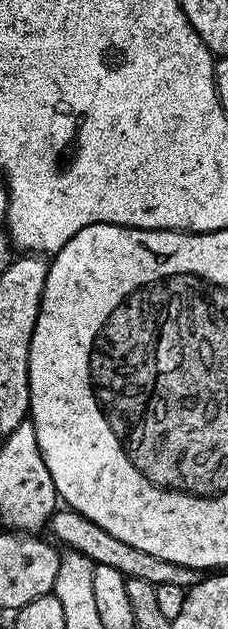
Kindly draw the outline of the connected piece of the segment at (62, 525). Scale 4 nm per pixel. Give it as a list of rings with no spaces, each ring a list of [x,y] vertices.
[[[59,509],[54,512],[48,524],[48,531],[51,531],[49,534],[63,548],[84,553],[95,565],[112,565],[112,569],[116,569],[127,579],[148,581],[155,587],[180,585],[189,589],[196,586],[204,577],[203,572],[192,569],[188,565],[176,565],[172,561],[164,561],[160,557],[152,557],[152,553],[132,549],[132,545],[124,545],[124,541],[116,541],[116,537],[112,537],[112,533],[107,533],[105,529],[100,529],[96,521],[88,521],[88,517],[69,509]]]

